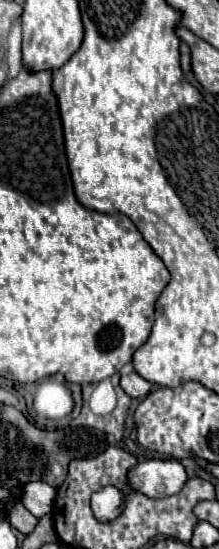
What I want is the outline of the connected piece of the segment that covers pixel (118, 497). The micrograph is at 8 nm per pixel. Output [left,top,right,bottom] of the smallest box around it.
[91,486,126,520]

